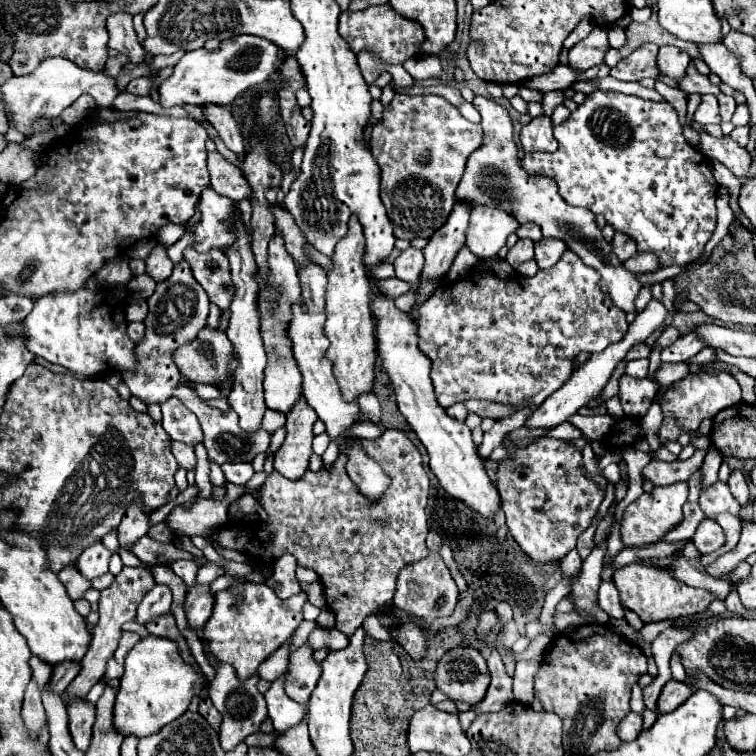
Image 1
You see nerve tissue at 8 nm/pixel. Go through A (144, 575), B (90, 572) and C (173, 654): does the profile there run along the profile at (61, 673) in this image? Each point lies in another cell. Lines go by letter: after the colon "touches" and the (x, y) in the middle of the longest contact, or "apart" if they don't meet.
A: touches (74, 678)
B: apart
C: apart

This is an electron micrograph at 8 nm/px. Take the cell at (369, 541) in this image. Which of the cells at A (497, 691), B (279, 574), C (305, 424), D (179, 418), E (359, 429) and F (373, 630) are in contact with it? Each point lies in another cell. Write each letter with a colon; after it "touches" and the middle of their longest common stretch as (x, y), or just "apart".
A: apart
B: touches (286, 552)
C: touches (288, 478)
D: apart
E: touches (371, 438)
F: touches (367, 617)

